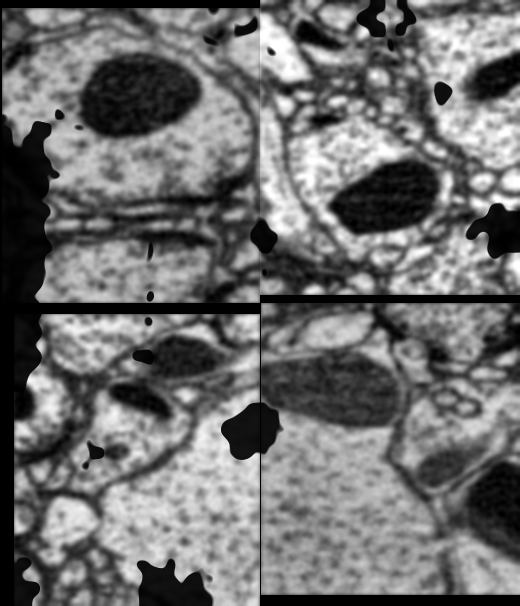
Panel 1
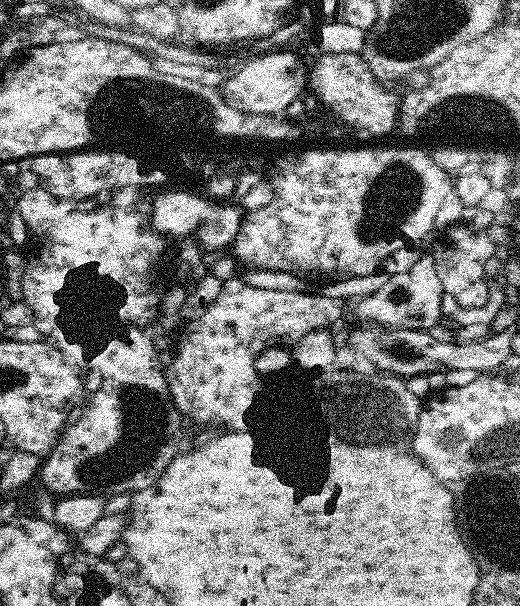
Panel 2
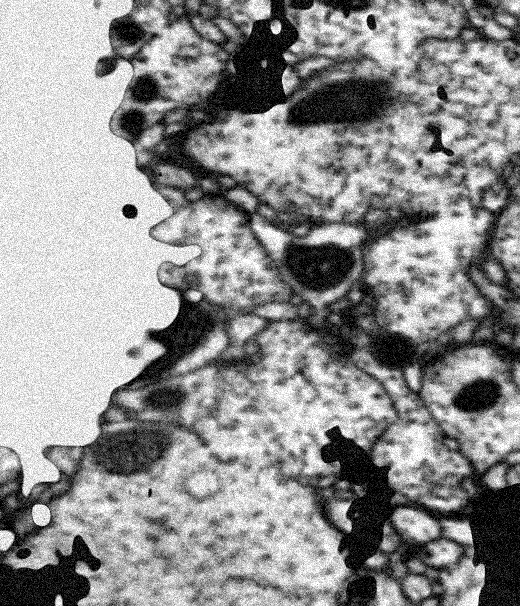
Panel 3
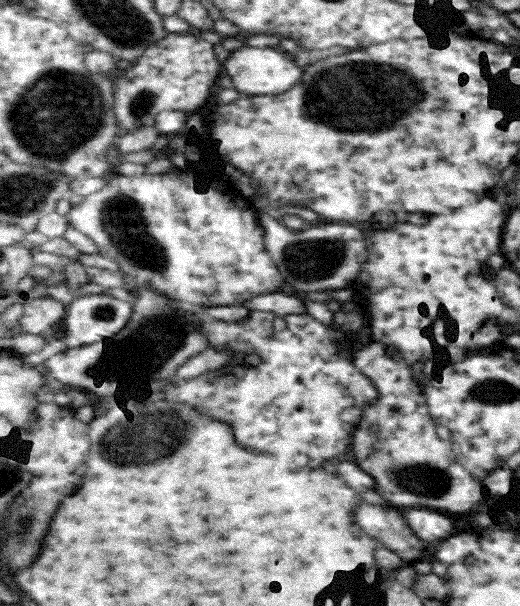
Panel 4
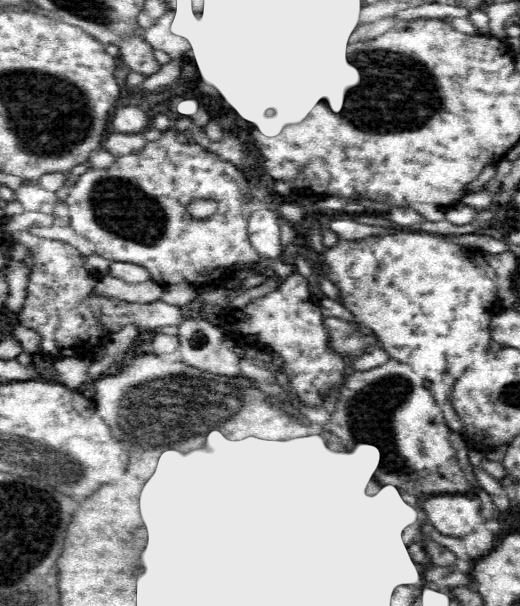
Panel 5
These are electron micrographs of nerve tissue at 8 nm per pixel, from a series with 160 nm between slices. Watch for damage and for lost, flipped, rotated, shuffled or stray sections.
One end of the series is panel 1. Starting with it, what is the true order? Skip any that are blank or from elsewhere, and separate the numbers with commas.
1, 5, 2, 4, 3

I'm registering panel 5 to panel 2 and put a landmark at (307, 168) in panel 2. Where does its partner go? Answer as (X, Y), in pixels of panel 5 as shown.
(211, 190)

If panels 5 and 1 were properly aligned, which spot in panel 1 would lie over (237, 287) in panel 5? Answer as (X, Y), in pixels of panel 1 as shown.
(282, 278)

